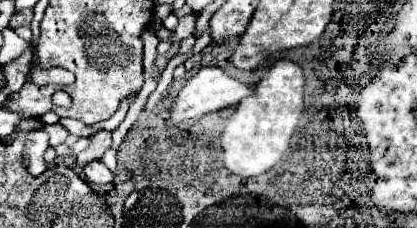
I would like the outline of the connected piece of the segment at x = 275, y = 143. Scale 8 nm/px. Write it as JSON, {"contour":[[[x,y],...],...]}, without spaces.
{"contour":[[[282,59],[256,85],[256,95],[244,97],[222,131],[224,167],[240,177],[254,177],[270,171],[288,149],[288,141],[304,115],[304,71],[300,65]]]}

